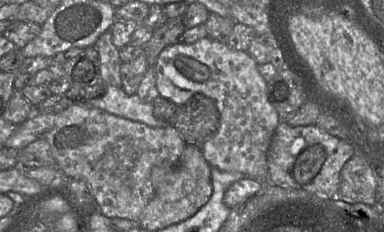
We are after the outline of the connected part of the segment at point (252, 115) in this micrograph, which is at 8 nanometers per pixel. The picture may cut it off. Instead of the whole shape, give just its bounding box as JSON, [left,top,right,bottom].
[155,36,280,183]

